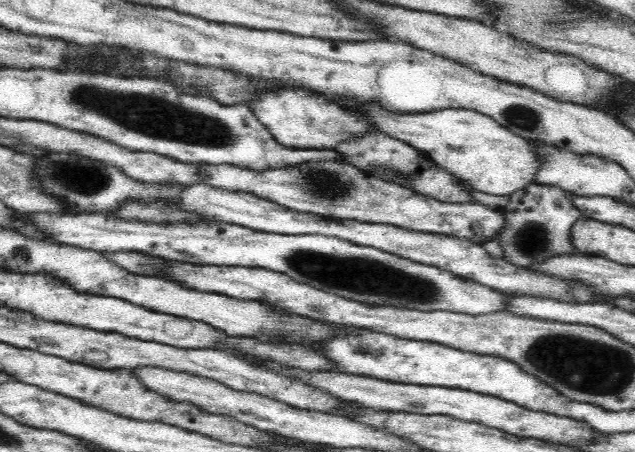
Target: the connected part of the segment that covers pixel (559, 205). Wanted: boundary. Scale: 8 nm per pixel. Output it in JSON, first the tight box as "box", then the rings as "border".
{"box":[493,183,582,268],"border":[[[536,183],[529,184],[527,188],[513,192],[509,196],[509,201],[507,204],[501,208],[501,215],[503,215],[503,228],[493,236],[493,238],[499,241],[501,245],[503,260],[513,264],[517,267],[527,267],[530,268],[533,264],[543,264],[551,258],[559,258],[559,256],[577,256],[579,253],[575,246],[573,246],[571,235],[572,226],[579,219],[582,218],[579,209],[575,209],[571,205],[564,192],[555,186],[550,185],[539,185]]]}

